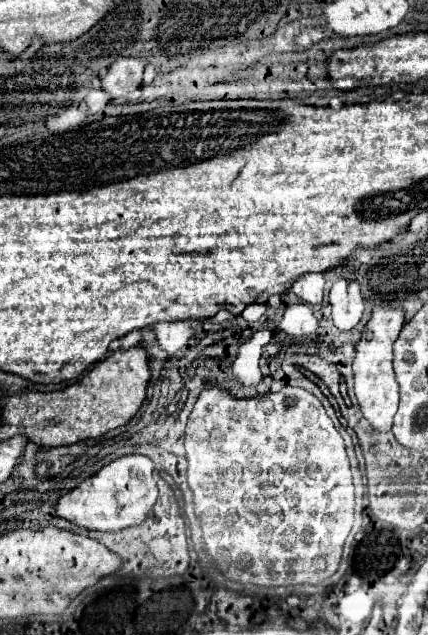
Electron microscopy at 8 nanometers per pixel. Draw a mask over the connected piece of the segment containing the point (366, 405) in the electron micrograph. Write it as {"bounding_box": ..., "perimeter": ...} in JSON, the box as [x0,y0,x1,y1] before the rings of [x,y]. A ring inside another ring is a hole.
{"bounding_box":[353,306,405,432],"perimeter":[[[375,306],[369,324],[363,330],[363,336],[357,344],[357,356],[353,360],[355,374],[355,396],[361,406],[363,416],[371,422],[377,432],[389,432],[393,424],[393,416],[399,406],[399,386],[393,374],[393,342],[397,340],[401,328],[405,324],[405,312],[401,308]]]}

